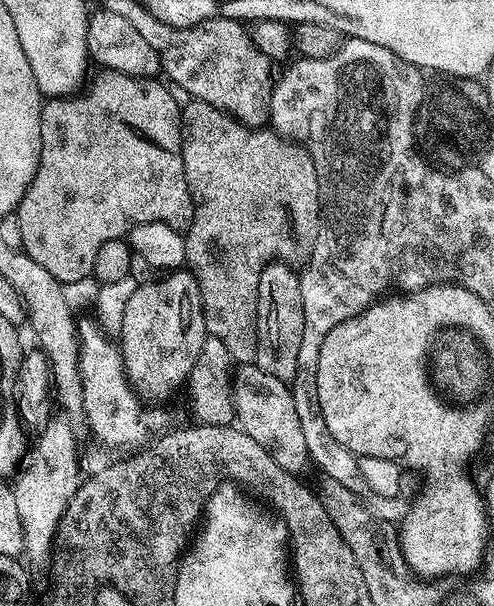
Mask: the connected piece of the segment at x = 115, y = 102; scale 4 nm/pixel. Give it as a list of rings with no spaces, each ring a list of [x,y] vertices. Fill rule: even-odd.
[[[103,70],[99,74],[93,85],[91,82],[84,90],[78,91],[72,96],[49,98],[42,103],[39,166],[35,170],[35,178],[31,178],[31,186],[27,186],[27,194],[23,194],[16,210],[22,234],[21,248],[31,258],[35,258],[35,262],[39,262],[39,266],[43,266],[43,270],[47,270],[47,274],[54,276],[63,286],[77,282],[84,276],[92,276],[95,254],[99,254],[99,246],[108,240],[122,239],[133,225],[143,222],[163,222],[177,232],[184,234],[189,231],[193,221],[193,195],[190,194],[187,186],[183,154],[181,153],[183,147],[181,139],[182,105],[177,104],[176,98],[169,93],[170,85],[168,83],[165,83],[166,85],[160,84],[160,79],[157,78],[128,76],[122,72]]]

